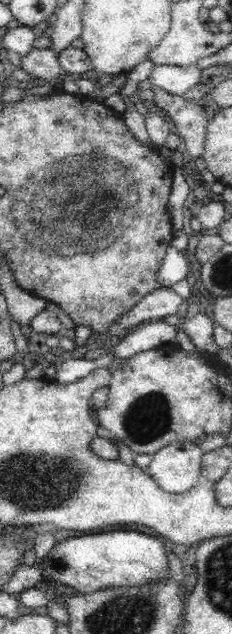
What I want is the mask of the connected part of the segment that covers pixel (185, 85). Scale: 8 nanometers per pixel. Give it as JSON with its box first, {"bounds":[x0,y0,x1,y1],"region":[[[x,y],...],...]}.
{"bounds":[148,64,202,96],"region":[[[197,64],[185,67],[155,65],[148,78],[153,87],[181,96],[191,87],[198,86],[201,76],[202,70]]]}

